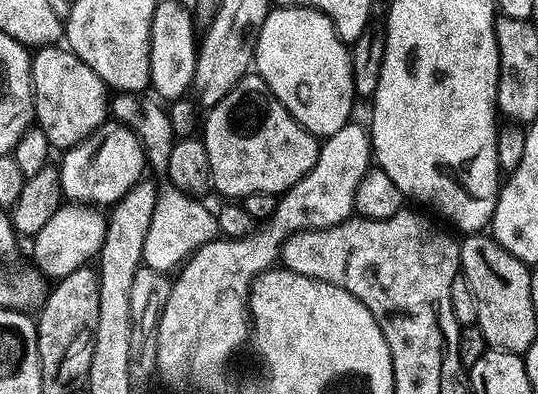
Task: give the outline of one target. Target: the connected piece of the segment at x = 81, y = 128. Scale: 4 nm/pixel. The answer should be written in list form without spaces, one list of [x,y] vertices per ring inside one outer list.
[[[39,48],[32,57],[35,122],[50,145],[65,151],[85,140],[108,117],[108,89],[94,70],[67,48]]]

